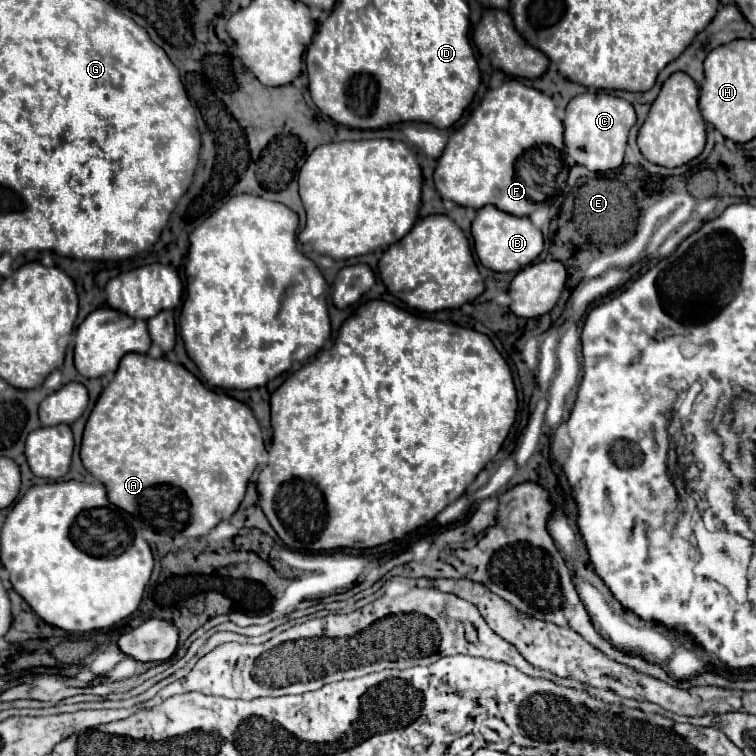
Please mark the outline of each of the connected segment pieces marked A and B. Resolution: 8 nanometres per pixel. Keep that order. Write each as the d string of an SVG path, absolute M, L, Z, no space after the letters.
M128 353L88 417L80 457L86 471L106 485L112 505L142 517L154 531L202 537L238 509L262 451L262 431L248 405L210 391L180 363Z
M492 205L478 209L476 219L472 221L472 239L474 239L476 257L480 259L480 263L492 271L504 271L504 273L520 271L522 267L530 265L544 249L544 237L528 217L508 215Z

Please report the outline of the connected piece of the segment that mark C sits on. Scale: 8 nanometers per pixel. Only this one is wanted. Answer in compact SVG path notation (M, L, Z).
M588 91L574 97L566 107L564 119L564 145L566 155L588 171L610 171L618 169L624 161L624 149L628 131L636 123L634 107L614 95L602 91Z

